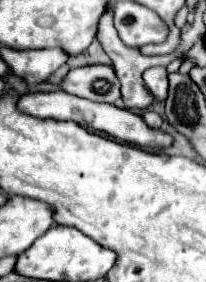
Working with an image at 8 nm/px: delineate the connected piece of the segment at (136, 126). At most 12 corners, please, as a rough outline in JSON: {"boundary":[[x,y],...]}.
{"boundary":[[33,92],[19,110],[71,120],[141,148],[167,148],[171,136],[113,104],[65,92]]}

